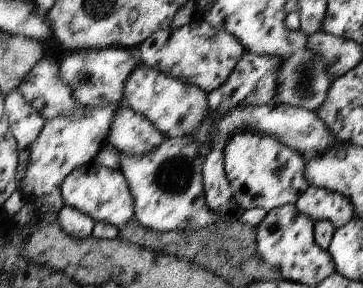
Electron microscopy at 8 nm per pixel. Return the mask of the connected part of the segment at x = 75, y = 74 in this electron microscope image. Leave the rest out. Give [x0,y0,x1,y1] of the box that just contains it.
[59,47,140,107]

